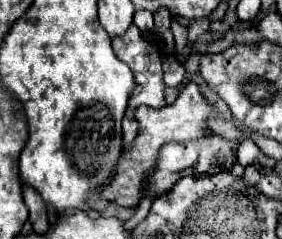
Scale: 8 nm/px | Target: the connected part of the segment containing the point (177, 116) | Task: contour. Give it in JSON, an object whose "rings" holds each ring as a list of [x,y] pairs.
{"rings":[[[187,83],[177,101],[173,105],[165,105],[163,109],[147,109],[147,105],[141,105],[135,111],[135,119],[139,121],[139,133],[135,137],[135,143],[131,145],[131,149],[123,149],[121,157],[119,157],[119,165],[115,169],[115,177],[111,177],[111,185],[103,185],[103,189],[99,191],[99,197],[107,199],[113,205],[119,207],[133,207],[139,203],[139,199],[143,197],[143,177],[147,175],[147,171],[155,165],[155,159],[159,155],[159,147],[163,143],[179,143],[179,141],[189,141],[189,139],[201,139],[207,137],[209,131],[203,129],[203,123],[207,119],[213,119],[213,107],[205,101],[205,97],[201,95],[199,87],[195,83]]]}

